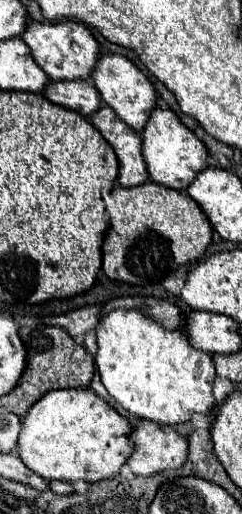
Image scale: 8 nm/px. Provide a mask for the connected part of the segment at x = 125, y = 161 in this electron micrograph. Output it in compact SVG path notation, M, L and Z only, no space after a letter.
M102 105L98 111L94 111L90 121L110 143L110 147L118 157L118 163L120 163L118 183L122 187L142 185L148 179L148 173L140 151L142 149L140 133L128 127L126 123L122 123L122 119L118 119L108 105Z

